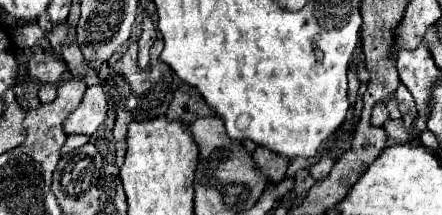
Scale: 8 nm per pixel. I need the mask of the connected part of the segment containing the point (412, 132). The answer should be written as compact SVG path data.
M400 82L400 86L396 88L394 98L398 100L398 108L400 108L400 112L402 112L402 120L404 120L404 126L406 126L406 132L408 132L410 142L418 142L420 132L416 130L416 118L418 118L416 102L414 102L412 94L408 92L408 88L406 88L402 82Z

